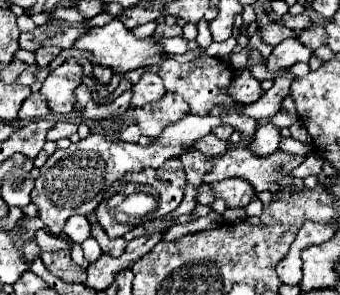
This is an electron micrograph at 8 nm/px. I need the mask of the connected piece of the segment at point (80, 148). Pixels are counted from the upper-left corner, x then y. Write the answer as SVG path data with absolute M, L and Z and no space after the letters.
M215 107L213 113L207 117L187 115L175 125L169 125L147 147L139 147L137 143L125 143L103 135L89 135L87 139L73 143L67 149L57 149L41 167L39 179L35 181L35 187L31 191L31 201L39 207L39 219L45 223L47 231L61 233L65 227L65 221L71 215L93 213L99 201L103 199L103 193L127 171L161 167L167 159L181 155L191 143L211 133L211 129L217 125L221 125L221 119L219 119L219 109Z

